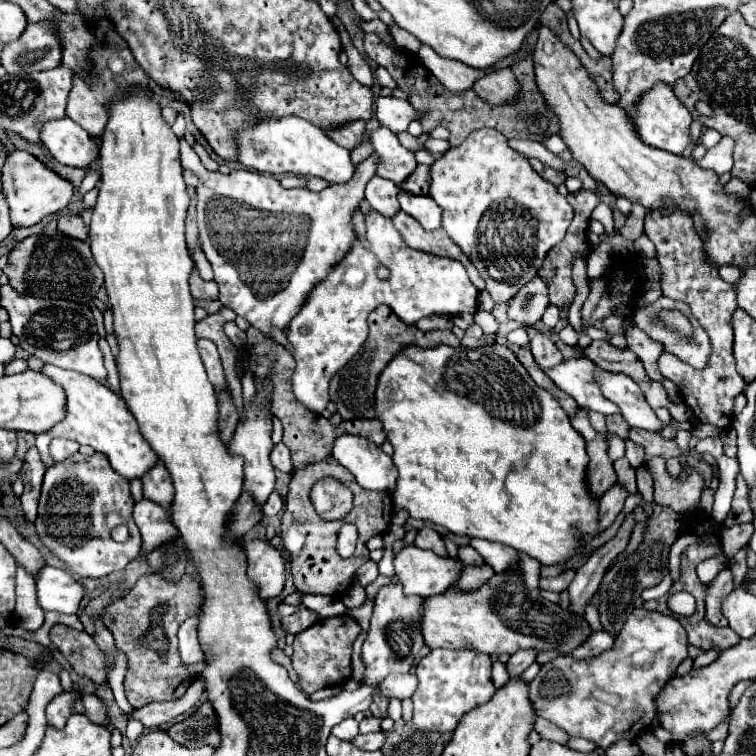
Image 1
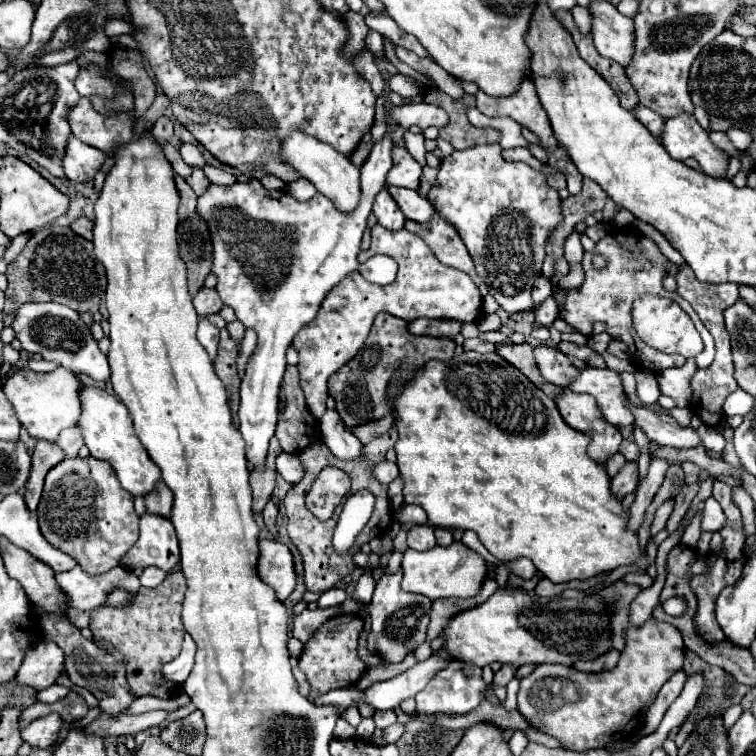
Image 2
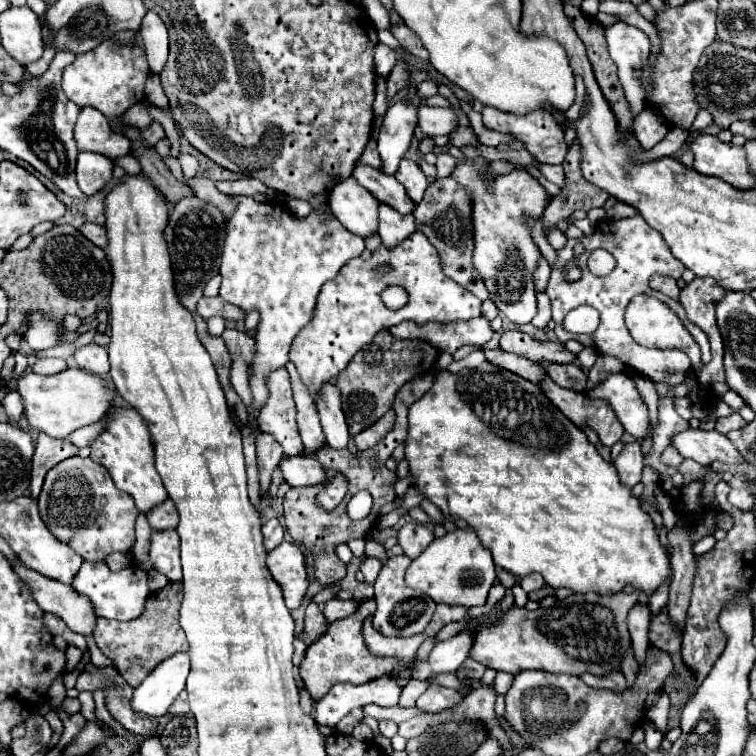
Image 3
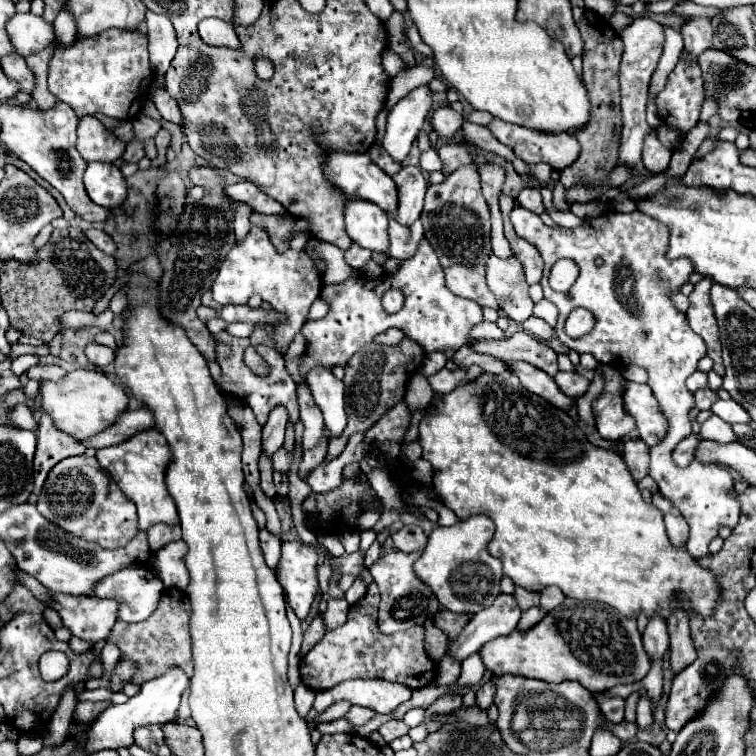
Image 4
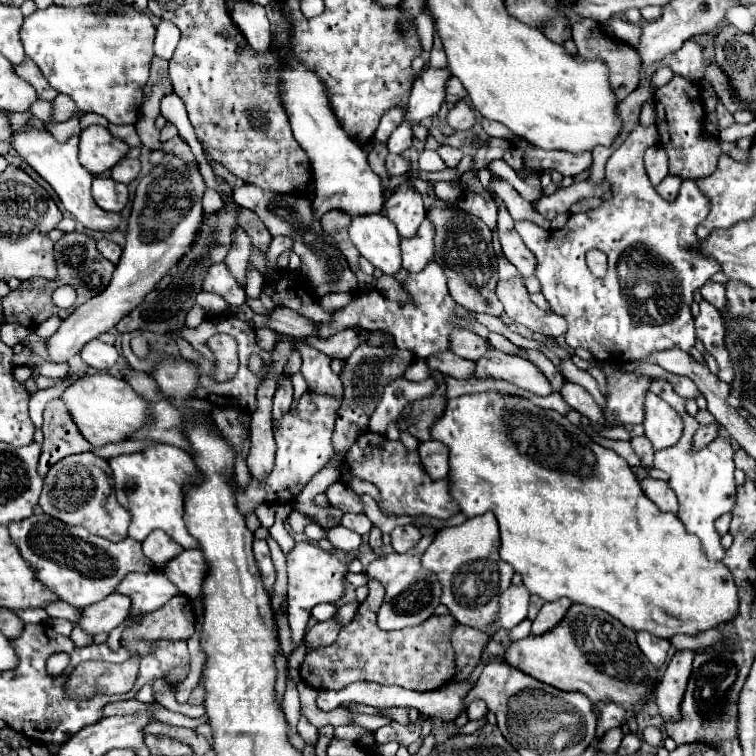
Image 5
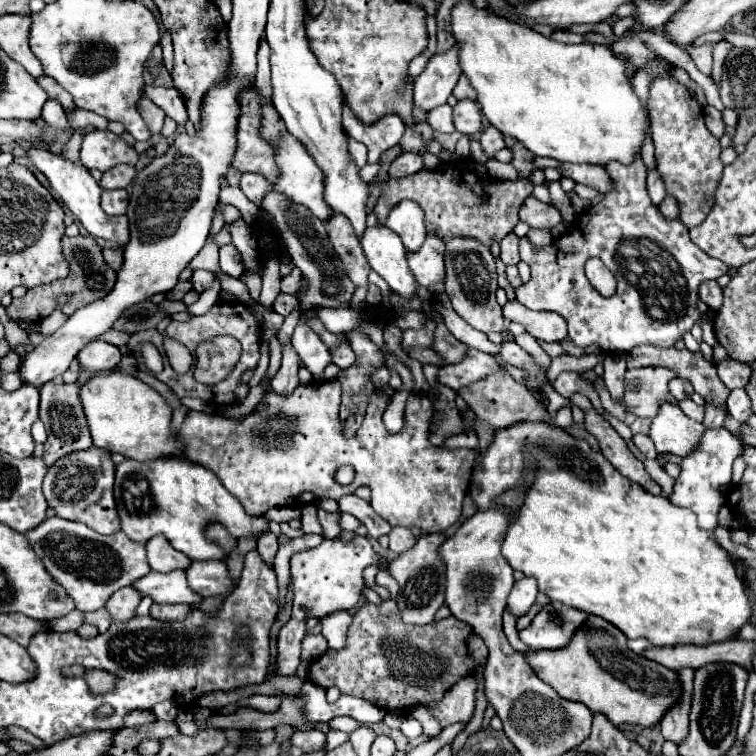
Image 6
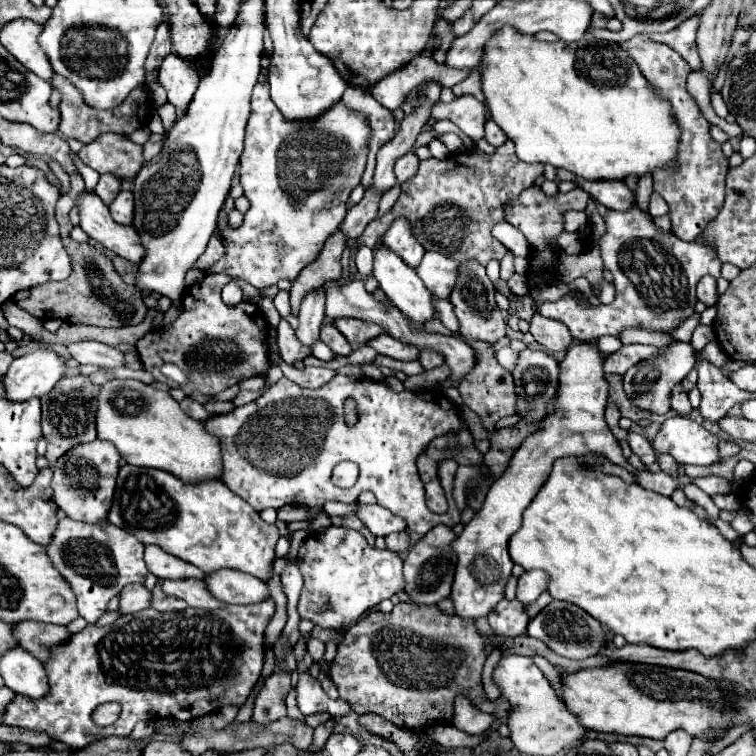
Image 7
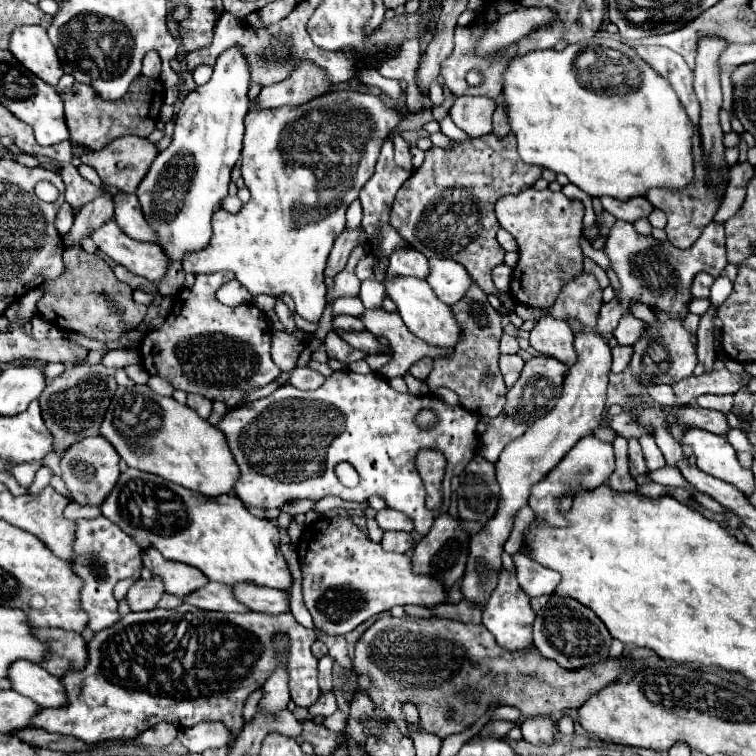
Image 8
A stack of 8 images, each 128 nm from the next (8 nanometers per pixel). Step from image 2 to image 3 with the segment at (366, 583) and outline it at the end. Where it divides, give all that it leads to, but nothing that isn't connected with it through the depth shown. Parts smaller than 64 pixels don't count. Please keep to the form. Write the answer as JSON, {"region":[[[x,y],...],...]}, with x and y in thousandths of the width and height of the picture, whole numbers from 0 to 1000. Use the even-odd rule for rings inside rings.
{"region":[[[481,738],[476,754],[479,754],[479,759],[481,759],[481,765],[484,765],[487,772],[495,772],[495,765],[500,762],[503,749],[505,749],[505,743],[500,738]]]}

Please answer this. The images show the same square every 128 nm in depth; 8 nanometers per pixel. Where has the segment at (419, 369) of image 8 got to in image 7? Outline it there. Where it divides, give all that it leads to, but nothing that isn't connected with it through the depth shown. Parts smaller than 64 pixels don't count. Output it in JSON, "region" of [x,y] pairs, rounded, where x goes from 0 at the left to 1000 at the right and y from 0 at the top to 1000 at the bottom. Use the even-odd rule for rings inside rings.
{"region":[[[558,463],[556,466],[556,471],[553,471],[553,479],[558,481],[558,487],[561,489],[571,489],[571,487],[577,487],[577,484],[585,484],[587,479],[585,479],[585,474],[579,474],[579,468],[574,468],[571,463]]]}

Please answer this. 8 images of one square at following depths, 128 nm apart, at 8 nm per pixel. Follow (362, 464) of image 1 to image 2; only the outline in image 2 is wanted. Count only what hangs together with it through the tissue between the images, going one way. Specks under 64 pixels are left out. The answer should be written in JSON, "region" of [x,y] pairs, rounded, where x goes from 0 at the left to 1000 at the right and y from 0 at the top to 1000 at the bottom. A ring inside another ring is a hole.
{"region":[[[431,542],[429,550],[421,556],[426,585],[437,593],[437,598],[450,608],[468,608],[476,606],[479,587],[463,569],[455,569],[455,558],[450,556],[444,542]],[[508,608],[508,611],[503,611],[500,616],[495,616],[492,627],[495,627],[495,632],[497,632],[500,638],[505,638],[505,640],[516,640],[516,638],[526,630],[526,616],[524,616],[524,612],[521,611]]]}

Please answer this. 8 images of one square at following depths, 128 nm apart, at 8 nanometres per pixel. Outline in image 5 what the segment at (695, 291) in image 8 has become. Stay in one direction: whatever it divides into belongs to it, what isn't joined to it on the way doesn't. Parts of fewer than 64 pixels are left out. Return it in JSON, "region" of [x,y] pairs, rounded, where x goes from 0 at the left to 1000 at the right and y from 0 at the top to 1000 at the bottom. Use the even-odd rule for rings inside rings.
{"region":[[[934,373],[929,381],[926,381],[926,389],[934,399],[944,402],[950,410],[955,410],[955,405],[960,402],[960,392],[958,392],[958,376],[947,376],[947,373]]]}

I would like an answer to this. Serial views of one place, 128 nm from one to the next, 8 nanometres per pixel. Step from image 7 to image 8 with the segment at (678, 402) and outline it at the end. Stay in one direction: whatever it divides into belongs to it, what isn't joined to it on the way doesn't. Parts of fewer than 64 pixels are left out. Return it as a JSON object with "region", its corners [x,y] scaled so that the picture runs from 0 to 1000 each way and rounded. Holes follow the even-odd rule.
{"region":[[[870,508],[870,511],[854,511],[854,519],[876,537],[886,537],[892,534],[892,519],[886,511],[878,511],[878,508]]]}

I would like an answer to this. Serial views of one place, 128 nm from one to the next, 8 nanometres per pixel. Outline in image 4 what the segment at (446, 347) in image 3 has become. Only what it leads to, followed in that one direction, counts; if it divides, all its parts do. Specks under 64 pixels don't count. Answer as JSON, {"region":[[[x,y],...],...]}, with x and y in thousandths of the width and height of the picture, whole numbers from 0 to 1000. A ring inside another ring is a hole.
{"region":[[[635,426],[635,429],[627,431],[627,437],[622,439],[622,447],[656,447],[656,450],[664,450],[664,447],[669,447],[669,442],[667,442],[656,429]],[[516,434],[516,437],[505,439],[505,442],[500,442],[500,447],[495,444],[495,452],[508,455],[508,458],[524,458],[524,455],[526,455],[532,447],[534,447],[532,437],[521,437],[521,434]]]}

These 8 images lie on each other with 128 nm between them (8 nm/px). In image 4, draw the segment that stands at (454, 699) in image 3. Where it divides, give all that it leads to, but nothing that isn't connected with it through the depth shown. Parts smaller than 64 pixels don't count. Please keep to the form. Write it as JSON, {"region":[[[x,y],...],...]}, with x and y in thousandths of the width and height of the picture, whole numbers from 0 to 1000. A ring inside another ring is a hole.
{"region":[[[545,937],[545,939],[540,939],[537,947],[534,947],[534,958],[537,958],[540,963],[548,963],[548,960],[553,960],[553,958],[558,958],[558,955],[561,955],[561,939],[558,939],[558,937]]]}

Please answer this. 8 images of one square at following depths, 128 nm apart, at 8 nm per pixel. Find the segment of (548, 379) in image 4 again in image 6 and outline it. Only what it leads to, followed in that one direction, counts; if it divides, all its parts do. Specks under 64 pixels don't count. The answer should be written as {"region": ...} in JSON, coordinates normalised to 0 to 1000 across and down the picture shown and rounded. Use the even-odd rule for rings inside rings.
{"region":[[[619,460],[611,479],[582,487],[579,505],[606,519],[606,513],[619,511],[622,505],[632,505],[632,500],[640,500],[643,495],[651,495],[653,489],[667,489],[667,487],[653,476],[651,468]]]}

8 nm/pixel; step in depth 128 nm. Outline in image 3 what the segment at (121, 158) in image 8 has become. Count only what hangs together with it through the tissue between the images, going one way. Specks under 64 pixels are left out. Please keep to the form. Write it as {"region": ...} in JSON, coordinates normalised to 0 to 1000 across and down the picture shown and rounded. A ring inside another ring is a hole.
{"region":[[[111,143],[103,153],[98,183],[106,201],[127,201],[148,212],[172,204],[172,185],[146,172],[143,159],[124,143]]]}

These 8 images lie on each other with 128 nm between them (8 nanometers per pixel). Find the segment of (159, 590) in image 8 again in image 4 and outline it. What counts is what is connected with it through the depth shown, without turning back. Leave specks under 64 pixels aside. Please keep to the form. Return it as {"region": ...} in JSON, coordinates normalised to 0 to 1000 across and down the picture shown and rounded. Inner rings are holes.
{"region":[[[69,786],[71,796],[69,804],[79,812],[82,823],[95,833],[98,841],[116,847],[124,852],[127,847],[140,847],[146,841],[146,833],[151,823],[156,820],[156,796],[146,791],[98,791],[90,786]]]}

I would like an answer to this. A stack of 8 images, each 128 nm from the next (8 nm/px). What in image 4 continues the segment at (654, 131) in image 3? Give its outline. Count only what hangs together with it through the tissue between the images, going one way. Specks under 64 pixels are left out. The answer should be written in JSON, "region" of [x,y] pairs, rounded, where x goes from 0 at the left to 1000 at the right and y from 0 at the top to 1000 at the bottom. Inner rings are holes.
{"region":[[[857,177],[854,188],[852,188],[852,204],[849,204],[854,225],[862,230],[878,228],[886,217],[886,206],[889,206],[889,201],[881,193],[876,193],[870,183],[865,177]]]}

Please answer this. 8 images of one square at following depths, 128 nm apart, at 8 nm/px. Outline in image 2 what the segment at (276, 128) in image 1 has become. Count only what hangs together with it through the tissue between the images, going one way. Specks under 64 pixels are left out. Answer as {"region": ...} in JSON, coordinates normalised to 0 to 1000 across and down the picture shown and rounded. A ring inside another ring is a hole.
{"region":[[[389,172],[384,183],[373,190],[373,206],[376,214],[386,217],[405,238],[410,238],[423,257],[437,262],[444,272],[444,278],[463,283],[474,267],[476,267],[476,225],[452,204],[439,198],[439,193],[421,188],[418,183],[410,183],[407,177],[399,177],[397,172]]]}

